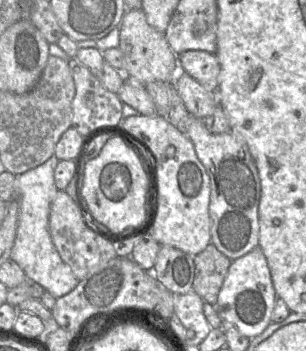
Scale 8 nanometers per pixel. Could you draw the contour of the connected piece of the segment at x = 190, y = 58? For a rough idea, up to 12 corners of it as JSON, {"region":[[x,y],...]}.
{"region":[[187,50],[179,70],[216,92],[220,65],[215,54]]}

